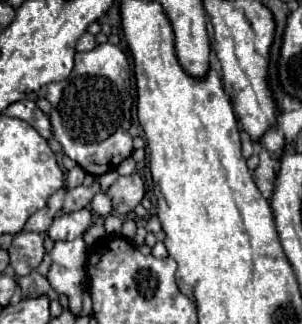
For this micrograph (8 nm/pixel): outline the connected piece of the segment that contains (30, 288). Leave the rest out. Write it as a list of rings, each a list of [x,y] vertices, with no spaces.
[[[33,272],[31,276],[25,276],[25,278],[17,278],[17,284],[21,286],[23,290],[23,296],[41,296],[41,294],[47,294],[49,300],[59,300],[59,294],[49,286],[47,278],[45,276],[37,276],[37,272]]]

